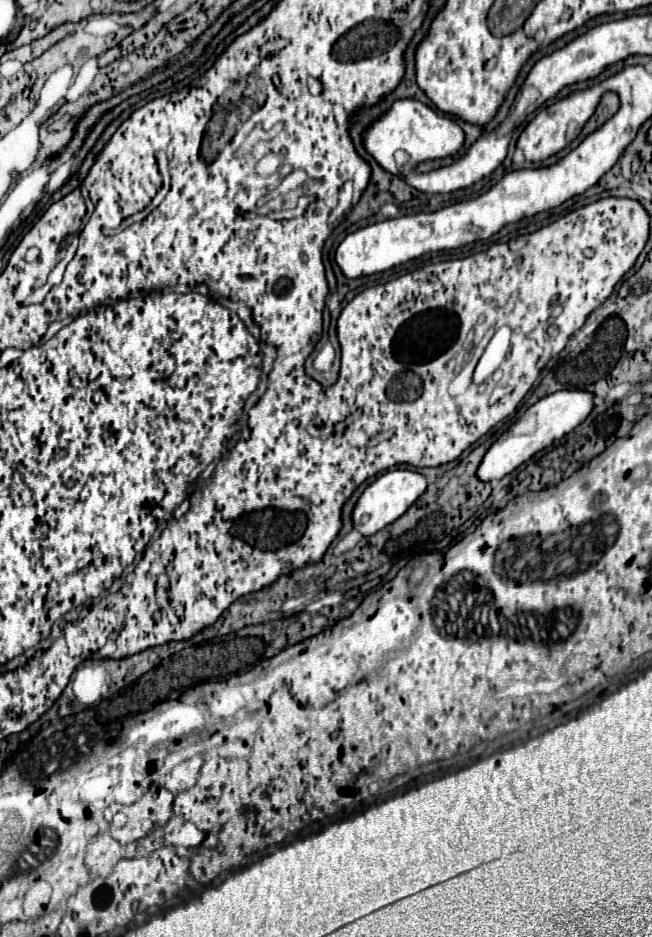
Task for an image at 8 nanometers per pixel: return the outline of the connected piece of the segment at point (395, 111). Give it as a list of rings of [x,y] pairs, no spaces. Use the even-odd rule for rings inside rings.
[[[415,99],[395,101],[393,107],[363,133],[363,145],[366,151],[371,153],[371,156],[382,168],[384,168],[384,159],[395,161],[401,171],[399,173],[401,177],[403,177],[403,173],[415,169],[415,165],[419,165],[423,161],[455,155],[463,147],[463,141],[465,141],[465,133],[457,125],[455,119],[435,113],[431,107],[427,107],[425,103],[415,101]],[[408,153],[411,155],[409,163],[407,163]]]

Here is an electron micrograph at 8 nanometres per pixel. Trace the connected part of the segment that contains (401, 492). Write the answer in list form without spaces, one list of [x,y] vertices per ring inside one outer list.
[[[395,469],[395,471],[383,473],[359,497],[359,501],[357,501],[355,509],[353,509],[353,525],[355,525],[355,529],[361,531],[363,535],[377,533],[379,529],[383,529],[389,523],[393,523],[395,519],[399,519],[425,491],[427,491],[427,477],[417,473],[417,471]]]

